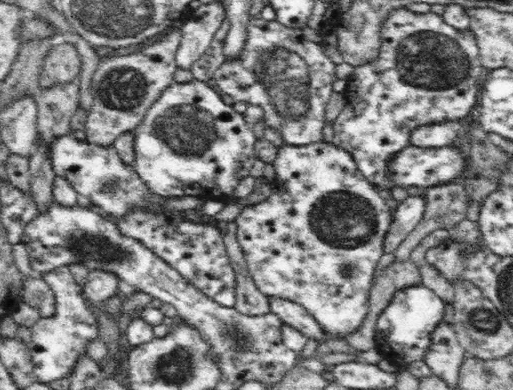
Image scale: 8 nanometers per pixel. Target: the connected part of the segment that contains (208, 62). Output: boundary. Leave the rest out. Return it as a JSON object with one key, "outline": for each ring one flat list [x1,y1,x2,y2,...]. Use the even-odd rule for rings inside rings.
{"outline":[[225,18,222,21,222,26,215,32,211,46,207,48,207,51,195,63,191,63,189,70,195,80,206,82,208,79,211,79,213,73,217,71,217,67,225,61,225,37,227,37,229,28,229,20]]}

